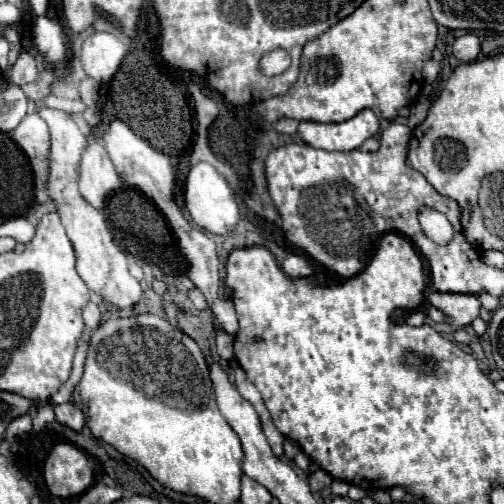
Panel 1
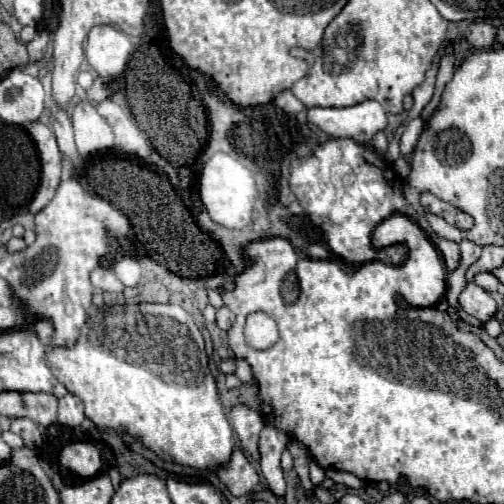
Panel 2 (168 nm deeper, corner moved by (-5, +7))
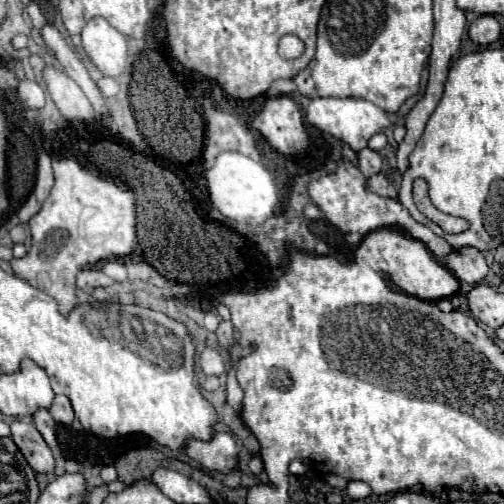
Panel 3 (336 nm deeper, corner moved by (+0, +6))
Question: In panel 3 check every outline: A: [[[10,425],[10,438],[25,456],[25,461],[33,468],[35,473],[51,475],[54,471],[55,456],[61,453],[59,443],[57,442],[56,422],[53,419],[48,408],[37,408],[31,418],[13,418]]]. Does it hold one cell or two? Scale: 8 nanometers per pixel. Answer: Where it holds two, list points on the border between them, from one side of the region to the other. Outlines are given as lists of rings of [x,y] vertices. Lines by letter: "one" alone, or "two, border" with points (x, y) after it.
A: two, border (31, 418), (31, 422), (42, 439), (55, 455)

